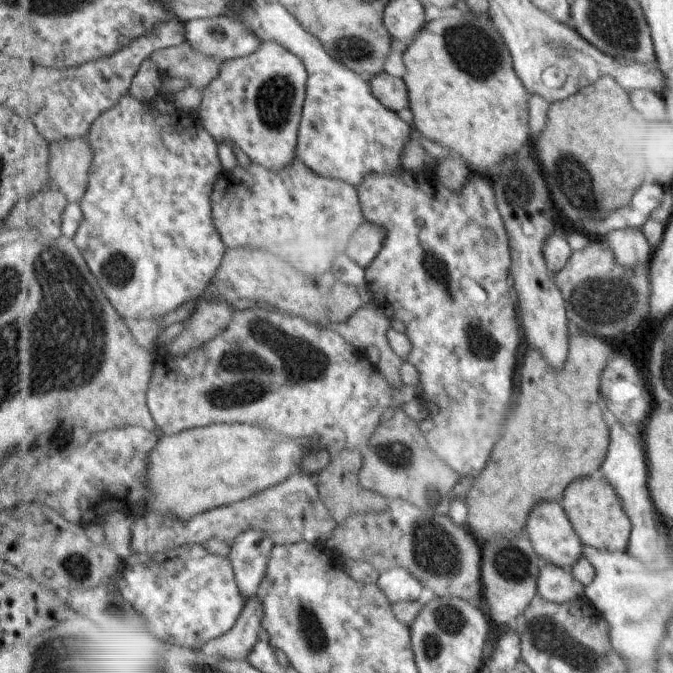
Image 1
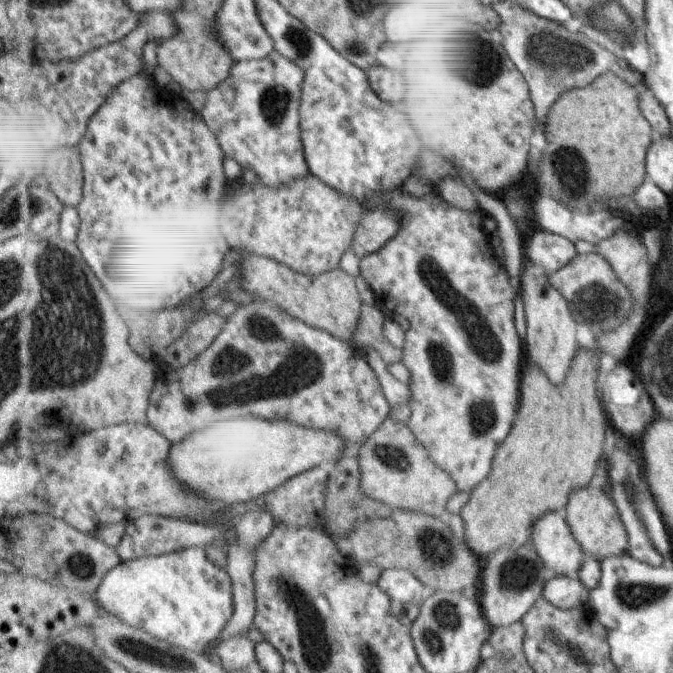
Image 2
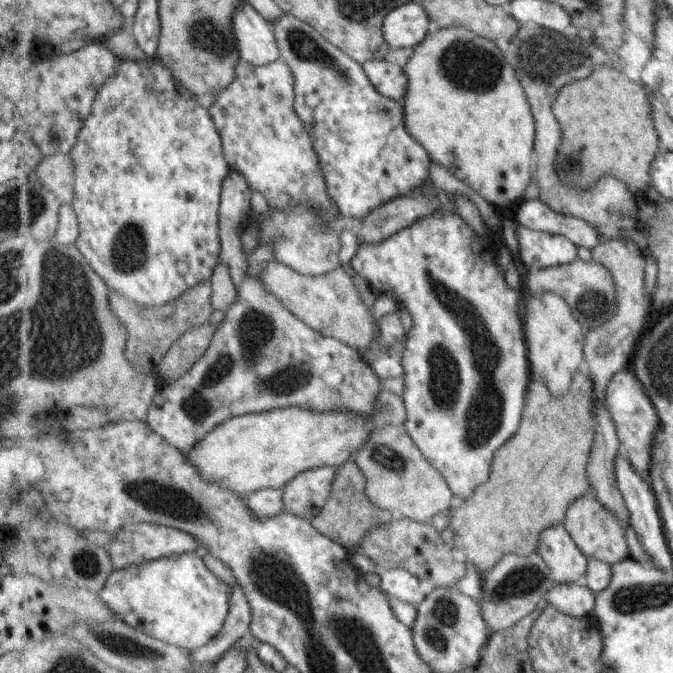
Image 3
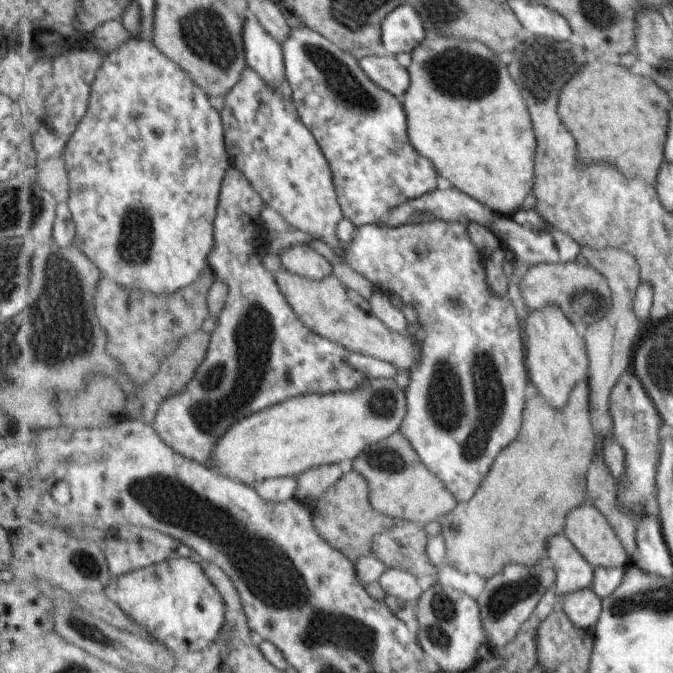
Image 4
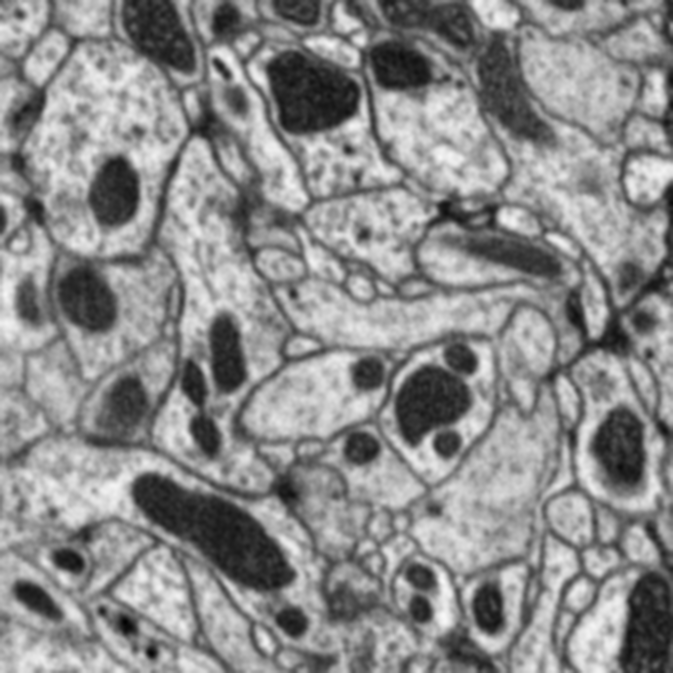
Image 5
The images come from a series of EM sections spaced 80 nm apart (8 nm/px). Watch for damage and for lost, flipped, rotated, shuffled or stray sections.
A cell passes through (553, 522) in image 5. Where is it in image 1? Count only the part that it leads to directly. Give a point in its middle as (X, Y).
(595, 507)

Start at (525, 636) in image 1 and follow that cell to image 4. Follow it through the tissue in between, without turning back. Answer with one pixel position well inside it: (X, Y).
(566, 650)

